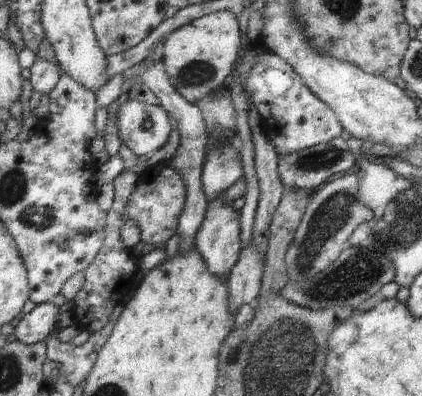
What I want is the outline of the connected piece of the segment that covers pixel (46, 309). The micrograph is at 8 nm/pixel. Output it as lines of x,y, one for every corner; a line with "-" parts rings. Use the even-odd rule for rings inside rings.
47,302
38,305
32,312
29,312
21,321
18,321
16,337
26,344
38,344
55,331
59,323
59,305
54,302

